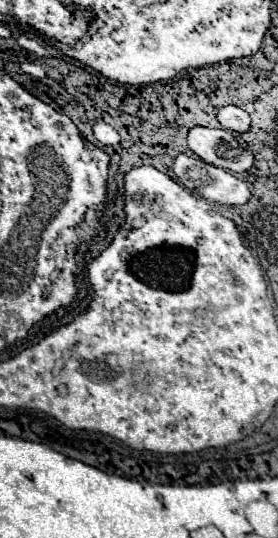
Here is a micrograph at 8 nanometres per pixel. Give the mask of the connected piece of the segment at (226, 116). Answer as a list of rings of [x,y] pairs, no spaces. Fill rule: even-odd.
[[[222,106],[218,110],[218,122],[226,130],[232,130],[232,132],[238,132],[238,134],[248,132],[248,128],[250,128],[250,116],[248,116],[248,112],[244,112],[238,106]]]

